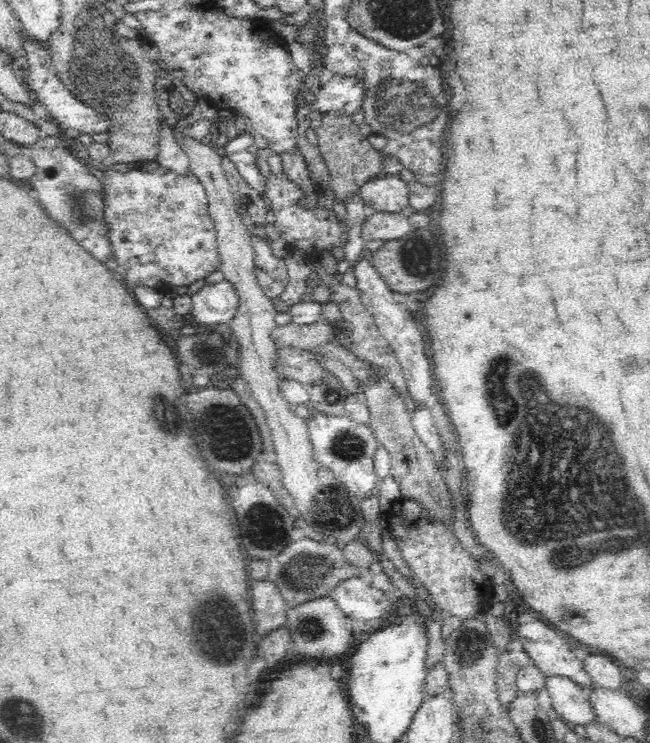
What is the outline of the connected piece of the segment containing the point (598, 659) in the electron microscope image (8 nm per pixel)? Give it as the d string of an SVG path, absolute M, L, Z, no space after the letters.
M587 650L584 654L585 669L591 678L592 686L601 688L620 688L622 680L622 668L616 664L616 660L608 654L600 654L594 650Z

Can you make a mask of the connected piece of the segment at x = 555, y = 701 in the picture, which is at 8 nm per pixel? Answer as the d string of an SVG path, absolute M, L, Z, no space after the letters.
M547 674L543 679L551 697L551 708L554 708L570 727L583 725L594 719L585 686L560 674Z

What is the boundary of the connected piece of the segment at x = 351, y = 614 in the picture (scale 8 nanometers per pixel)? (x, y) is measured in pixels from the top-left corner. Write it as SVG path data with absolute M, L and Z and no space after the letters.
M369 577L352 578L343 583L332 596L339 611L348 618L345 628L350 632L354 644L368 642L374 634L390 627L396 627L402 620L402 609L389 593L374 588Z

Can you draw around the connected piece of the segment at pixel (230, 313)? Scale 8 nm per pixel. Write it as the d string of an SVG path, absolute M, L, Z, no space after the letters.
M224 279L215 284L207 284L192 295L191 314L202 327L212 327L226 340L232 340L232 332L227 322L235 315L239 305L236 287Z

